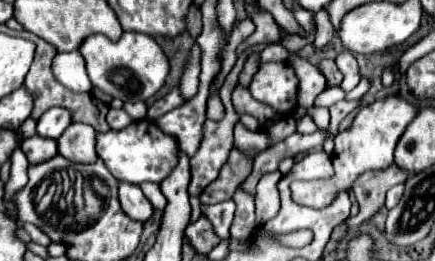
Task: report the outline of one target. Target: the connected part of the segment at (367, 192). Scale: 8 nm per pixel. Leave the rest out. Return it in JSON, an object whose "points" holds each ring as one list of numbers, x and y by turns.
{"points":[[396,165,388,167,386,171,368,171,362,177,358,177,356,183,354,183,354,195,360,203,360,213,346,219,346,225,348,227,358,227,362,221,372,217,384,205,386,191,392,185,404,183,408,177,410,175,402,169,398,169]]}

